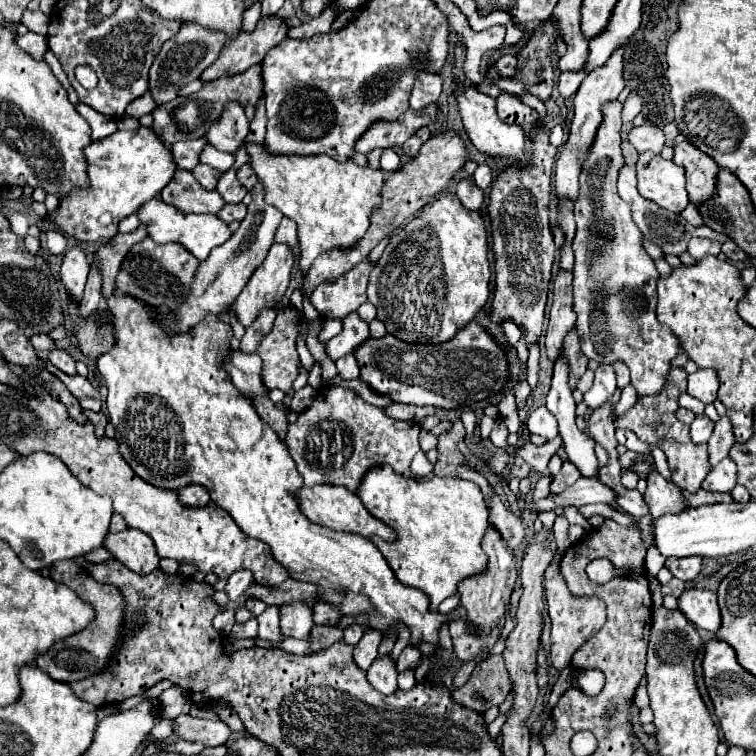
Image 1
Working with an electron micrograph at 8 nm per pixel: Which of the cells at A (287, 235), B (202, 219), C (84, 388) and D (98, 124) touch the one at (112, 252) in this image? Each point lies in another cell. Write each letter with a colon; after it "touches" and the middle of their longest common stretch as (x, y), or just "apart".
A: apart
B: touches (145, 229)
C: apart
D: apart

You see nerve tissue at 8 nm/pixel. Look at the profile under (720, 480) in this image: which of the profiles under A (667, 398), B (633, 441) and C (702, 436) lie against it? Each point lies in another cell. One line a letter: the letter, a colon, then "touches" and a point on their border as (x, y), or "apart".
A: touches (704, 478)
B: apart
C: apart

